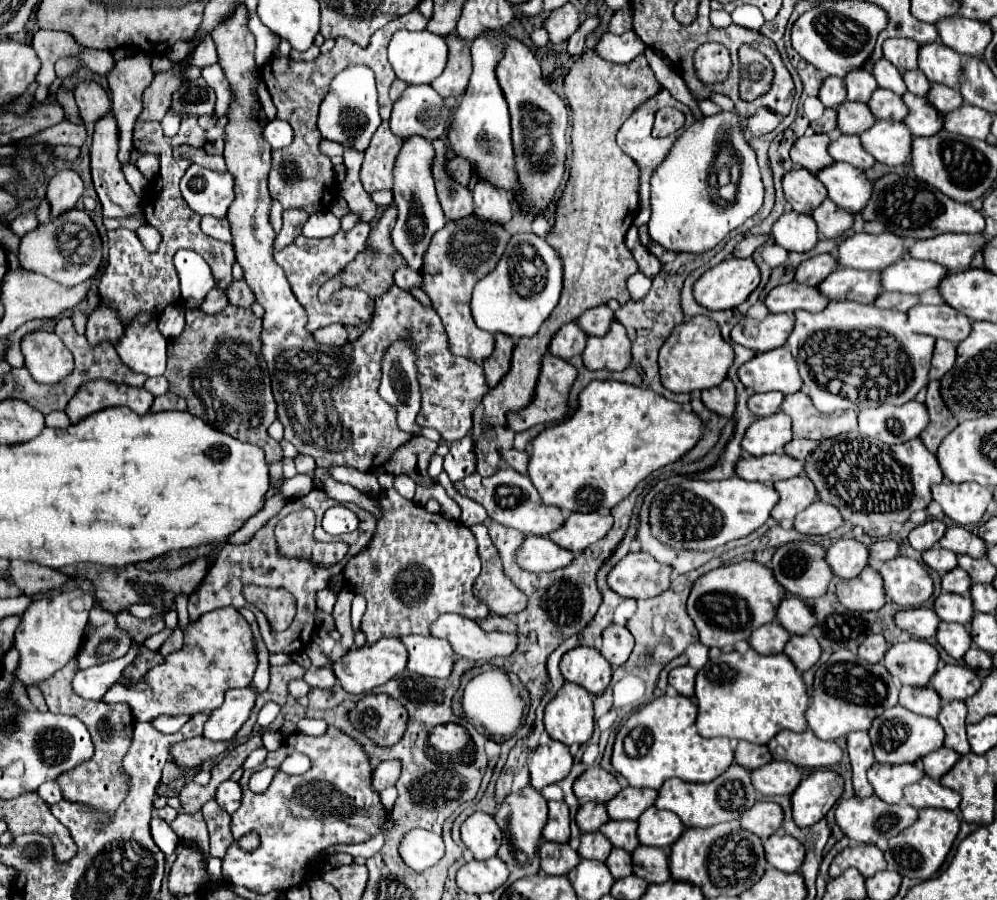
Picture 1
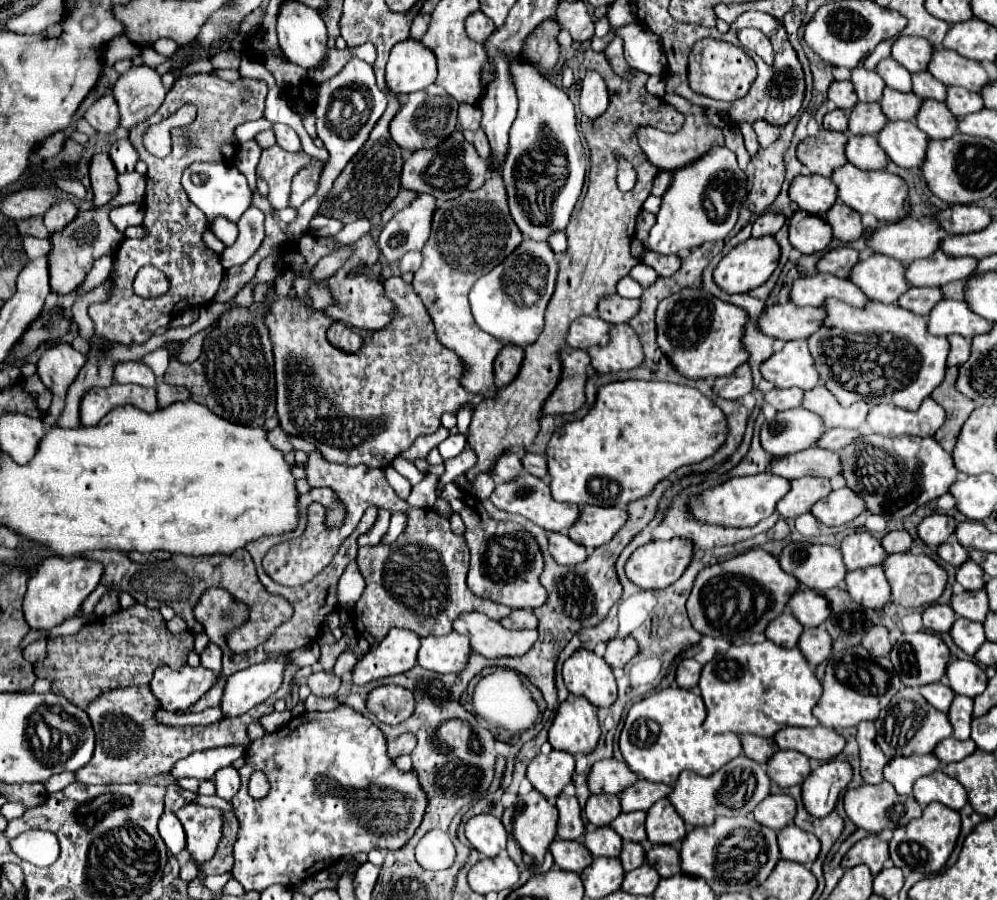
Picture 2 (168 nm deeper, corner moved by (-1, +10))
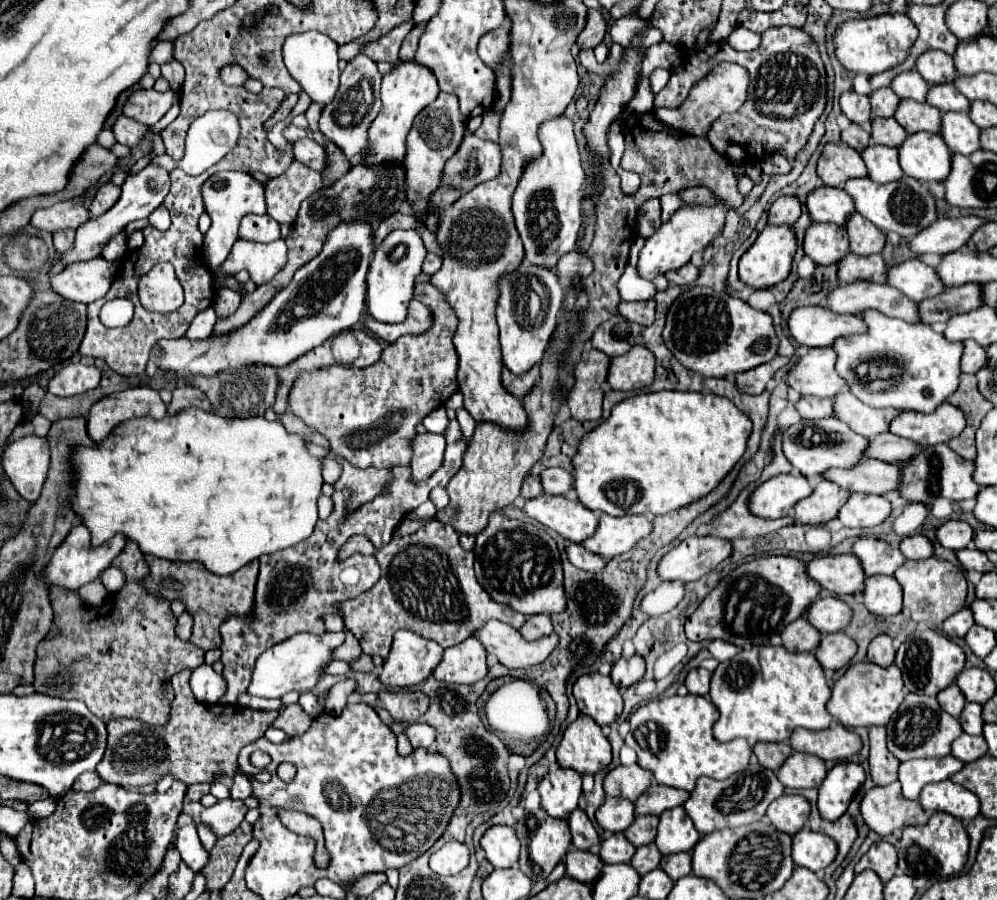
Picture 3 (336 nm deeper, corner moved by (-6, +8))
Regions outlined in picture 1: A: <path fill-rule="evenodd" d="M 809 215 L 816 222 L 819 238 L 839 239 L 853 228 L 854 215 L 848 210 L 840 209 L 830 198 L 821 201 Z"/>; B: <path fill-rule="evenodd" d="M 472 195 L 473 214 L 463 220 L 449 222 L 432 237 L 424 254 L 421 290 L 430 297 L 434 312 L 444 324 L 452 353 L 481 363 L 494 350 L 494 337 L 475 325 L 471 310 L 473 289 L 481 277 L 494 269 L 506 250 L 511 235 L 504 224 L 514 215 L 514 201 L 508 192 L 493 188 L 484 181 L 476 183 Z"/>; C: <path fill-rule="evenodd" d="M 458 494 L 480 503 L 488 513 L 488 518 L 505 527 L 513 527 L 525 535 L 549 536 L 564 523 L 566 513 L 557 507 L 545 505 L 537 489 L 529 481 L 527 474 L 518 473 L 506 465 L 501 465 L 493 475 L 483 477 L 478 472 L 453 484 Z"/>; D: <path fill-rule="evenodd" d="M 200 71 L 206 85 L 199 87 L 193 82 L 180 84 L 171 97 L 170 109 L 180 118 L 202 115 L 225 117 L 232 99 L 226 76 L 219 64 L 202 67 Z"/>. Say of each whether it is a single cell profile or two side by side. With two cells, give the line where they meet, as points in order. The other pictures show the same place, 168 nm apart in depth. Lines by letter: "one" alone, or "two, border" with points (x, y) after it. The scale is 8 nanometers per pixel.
A: one
B: two, border (472, 214), (483, 220), (503, 226)
C: one
D: two, border (206, 84), (215, 95), (215, 114)

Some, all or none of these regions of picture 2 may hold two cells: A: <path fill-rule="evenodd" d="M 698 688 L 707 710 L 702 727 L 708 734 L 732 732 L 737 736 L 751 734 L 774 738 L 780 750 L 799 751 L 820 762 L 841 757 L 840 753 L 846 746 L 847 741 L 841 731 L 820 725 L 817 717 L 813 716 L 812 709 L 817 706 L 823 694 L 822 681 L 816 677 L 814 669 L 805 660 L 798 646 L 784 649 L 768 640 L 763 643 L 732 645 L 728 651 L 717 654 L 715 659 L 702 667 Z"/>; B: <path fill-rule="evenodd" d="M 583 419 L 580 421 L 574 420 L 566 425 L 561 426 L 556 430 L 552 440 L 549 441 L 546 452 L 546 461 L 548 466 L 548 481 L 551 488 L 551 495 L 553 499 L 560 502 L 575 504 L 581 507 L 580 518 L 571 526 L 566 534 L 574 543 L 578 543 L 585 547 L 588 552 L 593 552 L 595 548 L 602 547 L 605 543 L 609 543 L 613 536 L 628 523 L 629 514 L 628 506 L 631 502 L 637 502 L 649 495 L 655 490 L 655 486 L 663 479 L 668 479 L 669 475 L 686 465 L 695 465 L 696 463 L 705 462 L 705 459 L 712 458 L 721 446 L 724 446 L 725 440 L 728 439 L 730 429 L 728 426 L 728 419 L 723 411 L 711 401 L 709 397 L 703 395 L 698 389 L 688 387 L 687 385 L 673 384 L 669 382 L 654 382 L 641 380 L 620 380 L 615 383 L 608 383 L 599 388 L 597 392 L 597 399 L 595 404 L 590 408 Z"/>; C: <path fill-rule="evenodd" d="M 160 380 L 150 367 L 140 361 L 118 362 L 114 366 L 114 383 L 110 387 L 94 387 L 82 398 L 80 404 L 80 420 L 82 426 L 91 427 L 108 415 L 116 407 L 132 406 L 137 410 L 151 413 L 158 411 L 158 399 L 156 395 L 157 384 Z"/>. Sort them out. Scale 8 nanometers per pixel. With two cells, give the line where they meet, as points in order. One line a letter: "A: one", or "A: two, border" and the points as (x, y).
A: two, border (819, 725), (817, 724), (814, 727), (783, 726), (774, 737)
B: two, border (581, 507), (587, 503), (598, 506), (618, 506), (627, 510)
C: two, border (114, 382), (136, 383), (155, 389)

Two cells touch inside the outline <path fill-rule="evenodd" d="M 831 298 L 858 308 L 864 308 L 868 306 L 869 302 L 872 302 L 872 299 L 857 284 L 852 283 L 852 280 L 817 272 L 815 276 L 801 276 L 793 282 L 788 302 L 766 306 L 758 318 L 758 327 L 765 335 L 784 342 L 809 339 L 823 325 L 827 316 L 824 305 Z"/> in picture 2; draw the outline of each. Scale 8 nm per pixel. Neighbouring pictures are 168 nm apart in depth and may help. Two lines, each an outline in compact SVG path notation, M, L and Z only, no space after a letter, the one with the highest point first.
M820 272L812 277L797 278L790 293L790 301L799 306L824 308L825 302L831 298L858 308L864 308L872 302L852 280Z
M789 300L766 306L757 323L765 335L787 342L809 339L823 325L826 316L824 308L799 306Z

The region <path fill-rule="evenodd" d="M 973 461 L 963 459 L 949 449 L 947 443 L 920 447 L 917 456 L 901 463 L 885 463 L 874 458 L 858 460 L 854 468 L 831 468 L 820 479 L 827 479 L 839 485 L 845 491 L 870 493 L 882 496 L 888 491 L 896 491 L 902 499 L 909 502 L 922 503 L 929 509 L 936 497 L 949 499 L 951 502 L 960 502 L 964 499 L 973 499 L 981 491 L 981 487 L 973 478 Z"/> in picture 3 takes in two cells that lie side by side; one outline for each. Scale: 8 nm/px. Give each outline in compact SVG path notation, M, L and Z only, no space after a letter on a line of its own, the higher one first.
M947 443L920 447L917 456L897 463L897 467L901 470L901 484L898 484L895 489L896 493L906 501L926 505L928 509L936 497L943 497L951 502L960 502L964 499L975 498L981 491L981 487L973 478L973 461L963 459L954 453Z
M874 458L858 460L854 468L831 468L820 479L827 479L845 491L882 496L901 484L901 470L897 463L890 464Z

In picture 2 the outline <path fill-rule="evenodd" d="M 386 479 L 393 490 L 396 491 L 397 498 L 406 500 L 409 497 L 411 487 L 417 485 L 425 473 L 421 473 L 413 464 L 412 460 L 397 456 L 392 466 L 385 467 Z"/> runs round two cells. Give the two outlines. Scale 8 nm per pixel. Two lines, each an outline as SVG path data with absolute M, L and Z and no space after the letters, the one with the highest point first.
M397 456L396 459L394 459L392 466L394 471L408 479L411 487L423 481L423 478L425 478L426 475L417 469L412 460L400 456Z
M393 466L385 467L386 479L393 490L396 491L397 498L406 500L409 497L411 486L406 477L393 470Z

